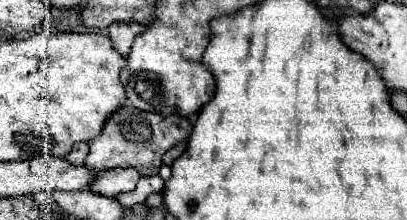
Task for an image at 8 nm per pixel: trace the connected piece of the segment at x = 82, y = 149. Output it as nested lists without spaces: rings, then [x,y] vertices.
[[[78,142],[78,144],[74,144],[74,148],[72,148],[72,152],[66,156],[66,160],[68,160],[70,164],[74,164],[74,166],[82,166],[86,154],[88,154],[88,144],[86,144],[86,142]]]

